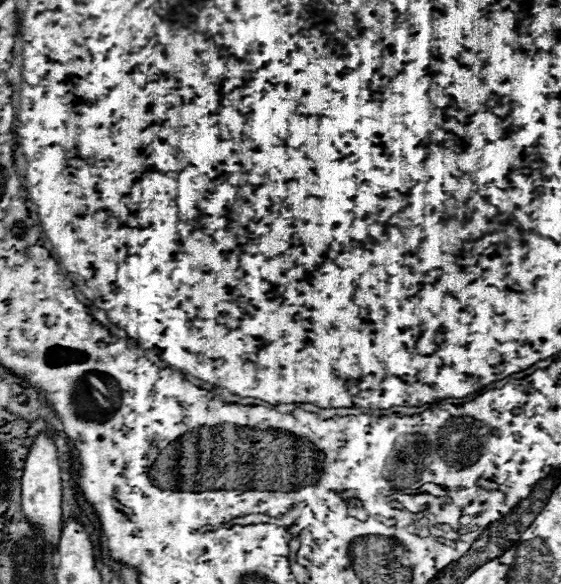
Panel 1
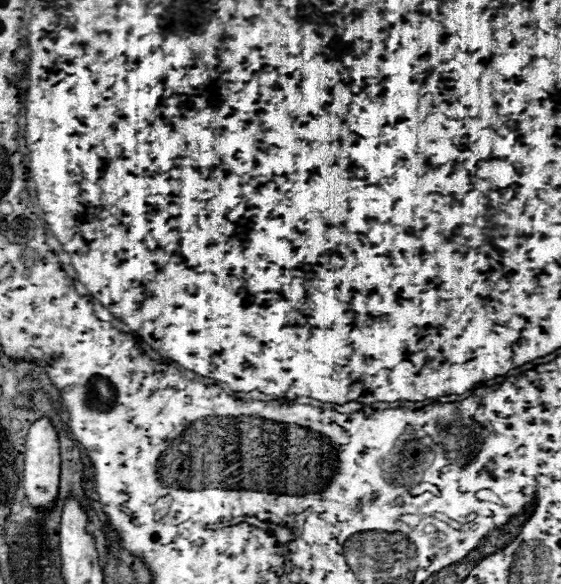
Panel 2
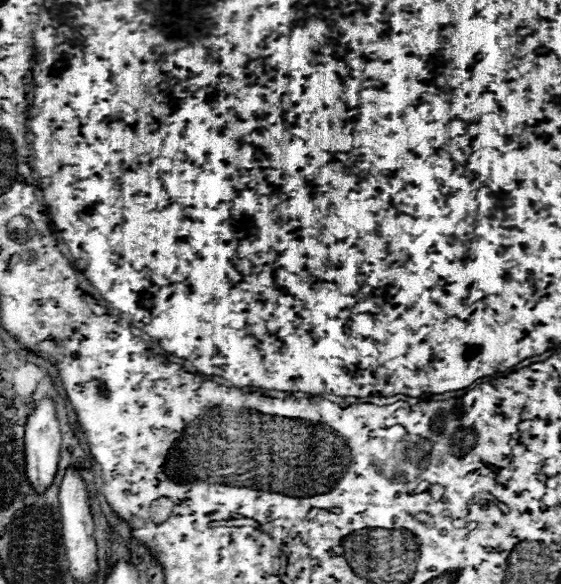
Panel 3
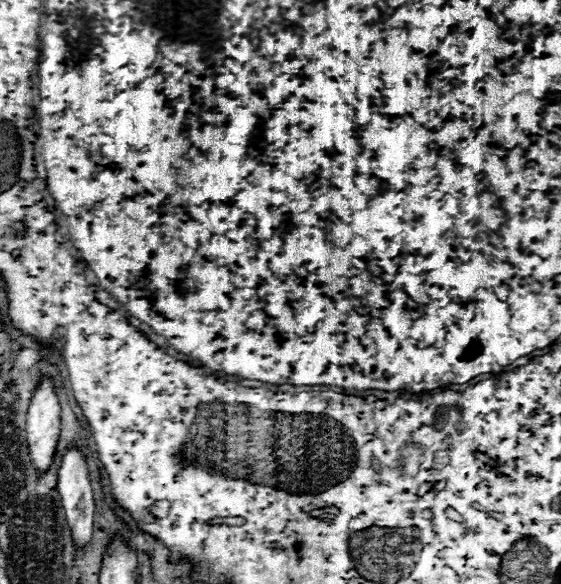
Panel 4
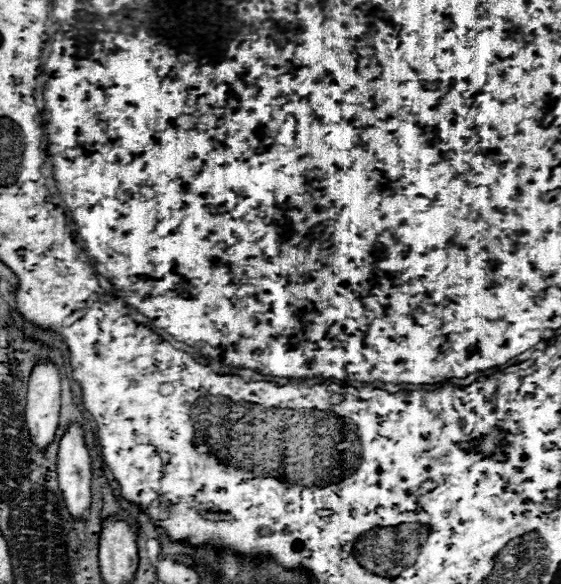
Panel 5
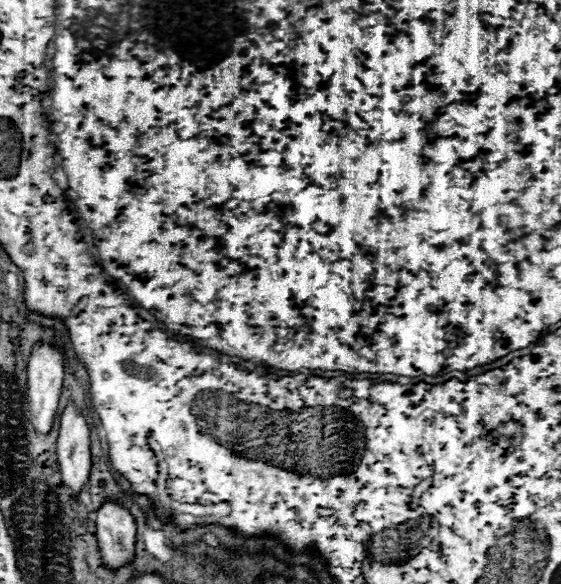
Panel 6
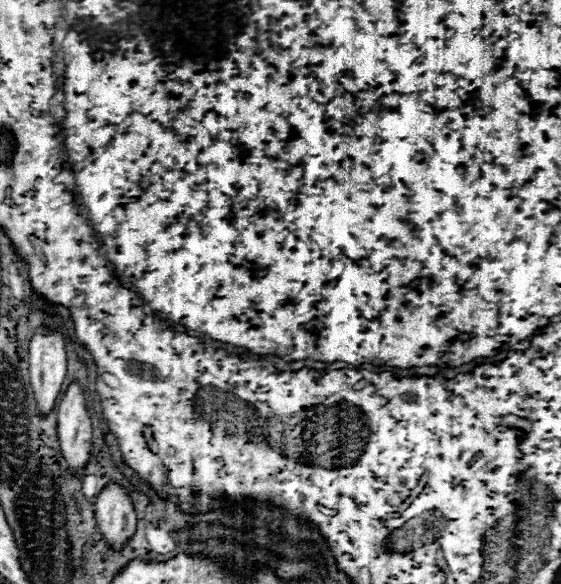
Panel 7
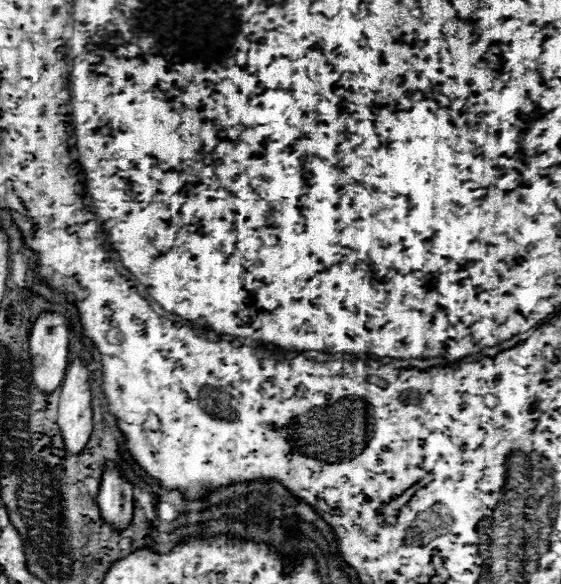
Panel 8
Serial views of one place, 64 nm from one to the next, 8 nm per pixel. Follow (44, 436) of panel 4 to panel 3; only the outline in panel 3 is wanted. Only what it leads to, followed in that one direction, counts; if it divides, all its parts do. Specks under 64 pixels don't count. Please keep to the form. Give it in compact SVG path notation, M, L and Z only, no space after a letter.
M50 400L38 402L26 424L26 476L32 488L42 494L54 484L60 460L60 426Z

